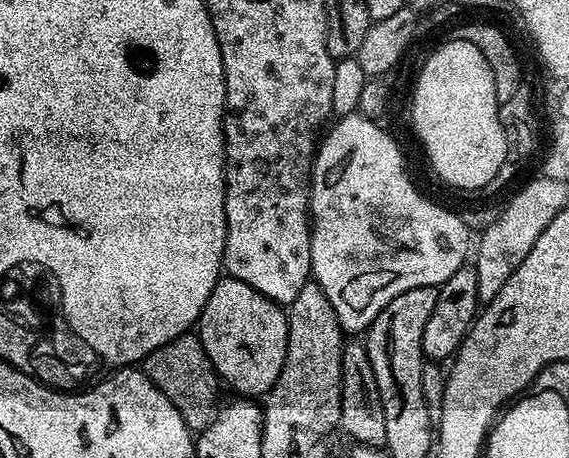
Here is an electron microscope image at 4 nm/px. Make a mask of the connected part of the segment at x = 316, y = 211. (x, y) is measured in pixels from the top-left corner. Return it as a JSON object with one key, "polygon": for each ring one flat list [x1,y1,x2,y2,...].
{"polygon":[[358,112,342,115,339,122,327,135,322,135,315,152,315,161,311,164,311,185,309,187,309,221,311,223,311,278,325,292,329,304,333,304,333,312,337,316,339,325,344,331,359,330,366,331,371,325,371,321,377,317,401,292,409,292,409,288,425,288,434,286,436,288,443,285,453,272,457,272,468,261,467,245,472,245,473,234,467,231,467,226,451,210,446,210,443,206,438,206,435,202,430,202,425,195,419,194,417,187,411,183,411,178,407,175,407,166,403,163,403,154,399,151,399,146,379,127,380,123,373,118,366,118]]}

